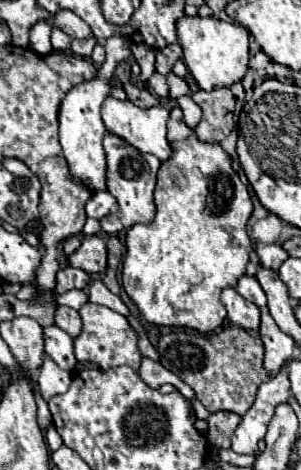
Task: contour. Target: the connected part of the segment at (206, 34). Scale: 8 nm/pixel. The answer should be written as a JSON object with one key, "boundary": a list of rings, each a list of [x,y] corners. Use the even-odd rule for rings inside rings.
{"boundary":[[[185,16],[177,22],[177,40],[191,76],[203,90],[231,86],[239,82],[249,68],[249,32],[241,24],[221,22],[213,16]]]}

